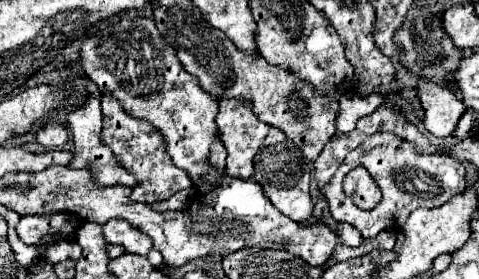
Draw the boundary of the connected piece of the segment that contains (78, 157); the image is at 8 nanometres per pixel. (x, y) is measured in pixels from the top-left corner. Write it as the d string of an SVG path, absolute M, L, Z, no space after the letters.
M86 80L86 100L82 104L82 108L74 110L68 114L68 128L74 136L74 158L70 160L70 168L88 168L90 172L94 172L94 178L98 178L104 186L112 186L112 184L122 184L122 186L138 186L138 180L118 164L114 152L104 146L100 142L100 132L102 132L102 108L100 108L100 90L94 82Z

